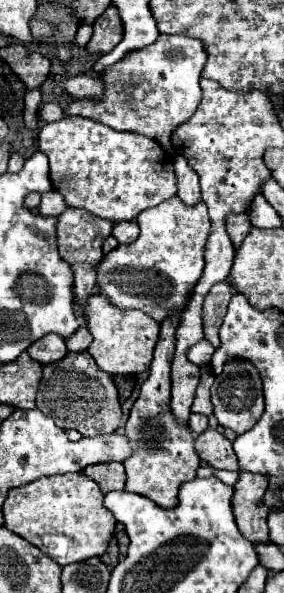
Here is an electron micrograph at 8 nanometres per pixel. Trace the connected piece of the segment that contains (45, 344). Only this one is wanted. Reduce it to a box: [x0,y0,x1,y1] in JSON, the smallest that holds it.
[28,333,68,365]

